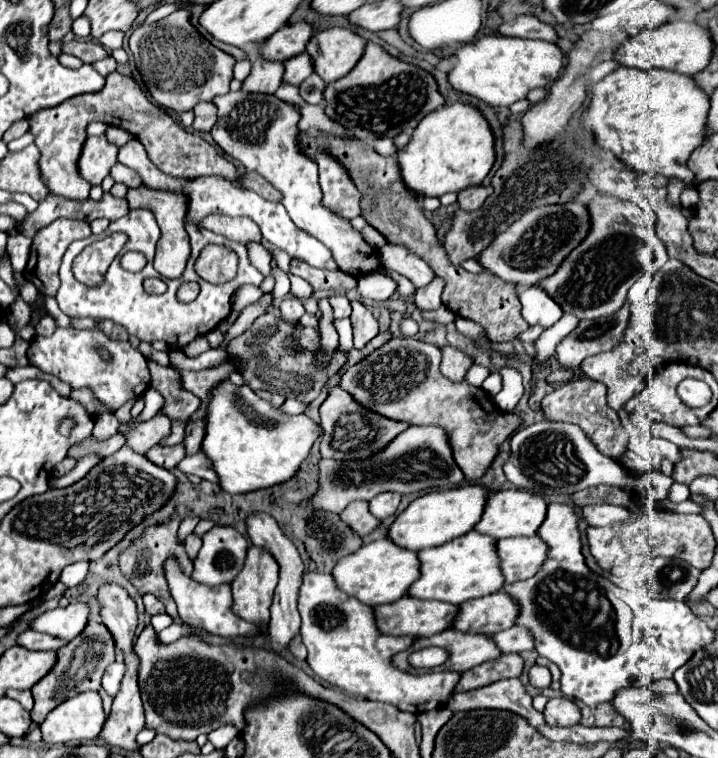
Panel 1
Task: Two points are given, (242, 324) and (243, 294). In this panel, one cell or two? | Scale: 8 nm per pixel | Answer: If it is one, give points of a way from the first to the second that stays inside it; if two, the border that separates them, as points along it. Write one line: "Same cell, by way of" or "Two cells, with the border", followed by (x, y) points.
Two cells, with the border (239, 313), (245, 307), (251, 306), (252, 304), (257, 304), (260, 301), (260, 298), (263, 298), (265, 296), (265, 293)

